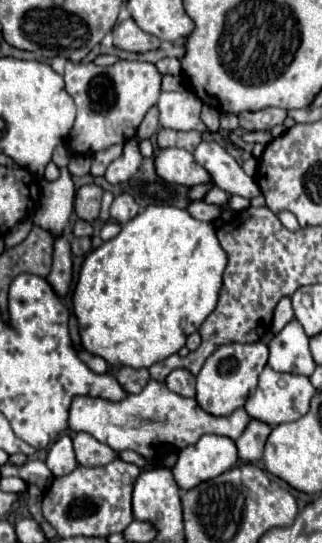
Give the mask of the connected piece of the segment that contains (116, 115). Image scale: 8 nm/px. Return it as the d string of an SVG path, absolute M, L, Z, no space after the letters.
M118 60L112 66L68 62L64 80L66 92L72 96L78 110L76 122L68 134L68 146L74 154L96 154L130 140L162 92L162 74L158 68L138 60Z

